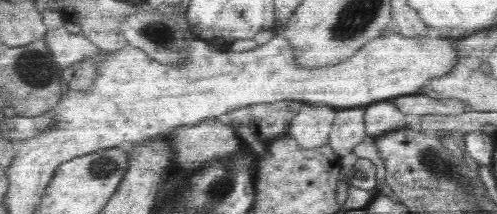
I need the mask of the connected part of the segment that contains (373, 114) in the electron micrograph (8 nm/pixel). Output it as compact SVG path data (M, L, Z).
M390 99L364 106L365 133L373 139L384 136L388 132L406 128L405 118L406 115L402 114Z

